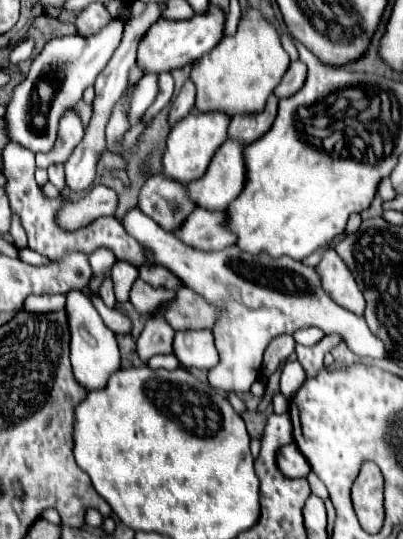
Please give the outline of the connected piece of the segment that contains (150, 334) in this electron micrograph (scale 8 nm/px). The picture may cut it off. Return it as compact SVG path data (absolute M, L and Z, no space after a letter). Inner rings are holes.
M155 313L155 317L149 317L145 323L145 329L141 331L137 339L137 355L143 363L147 363L153 355L159 353L171 353L171 341L175 331L169 327L169 323L161 317L161 313Z

